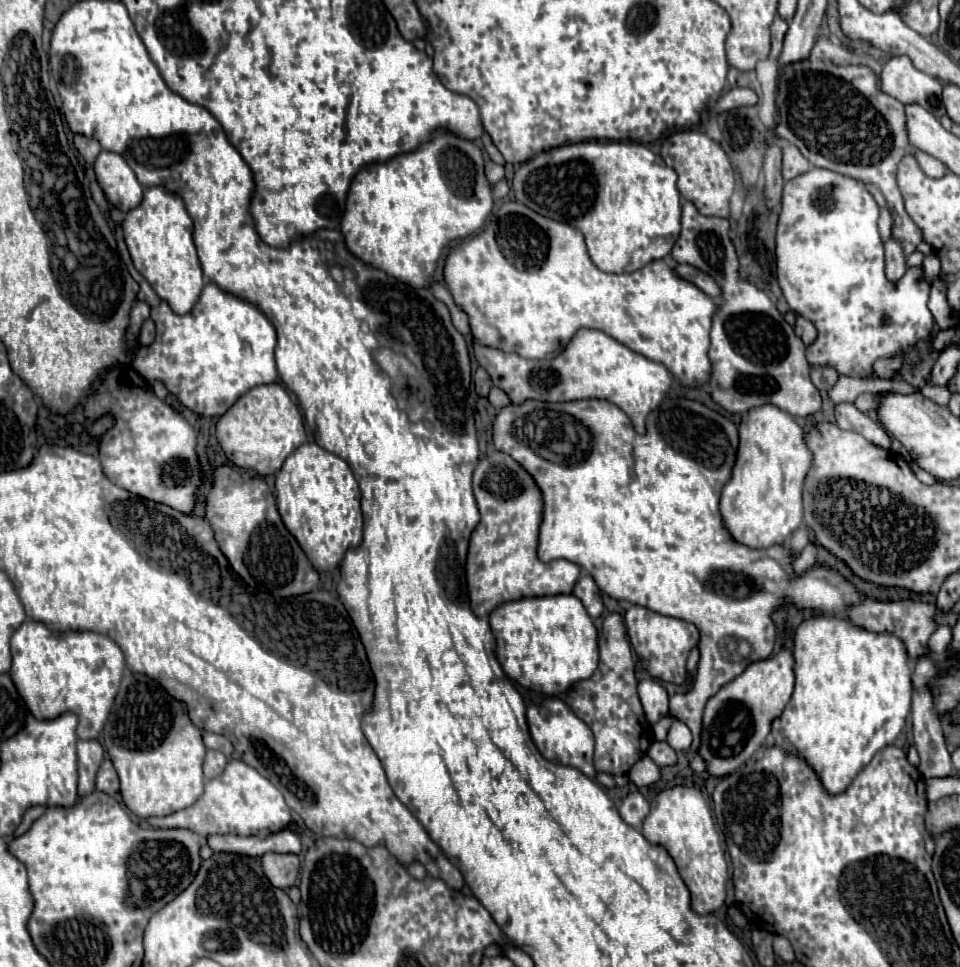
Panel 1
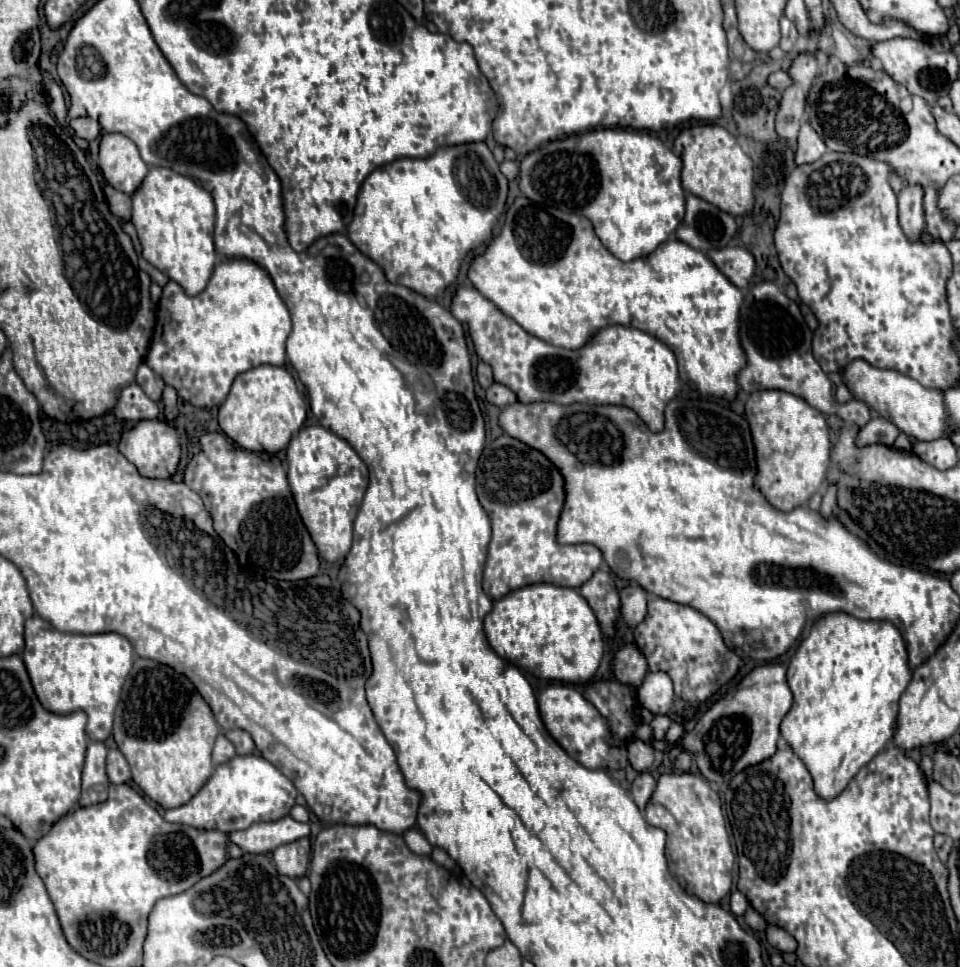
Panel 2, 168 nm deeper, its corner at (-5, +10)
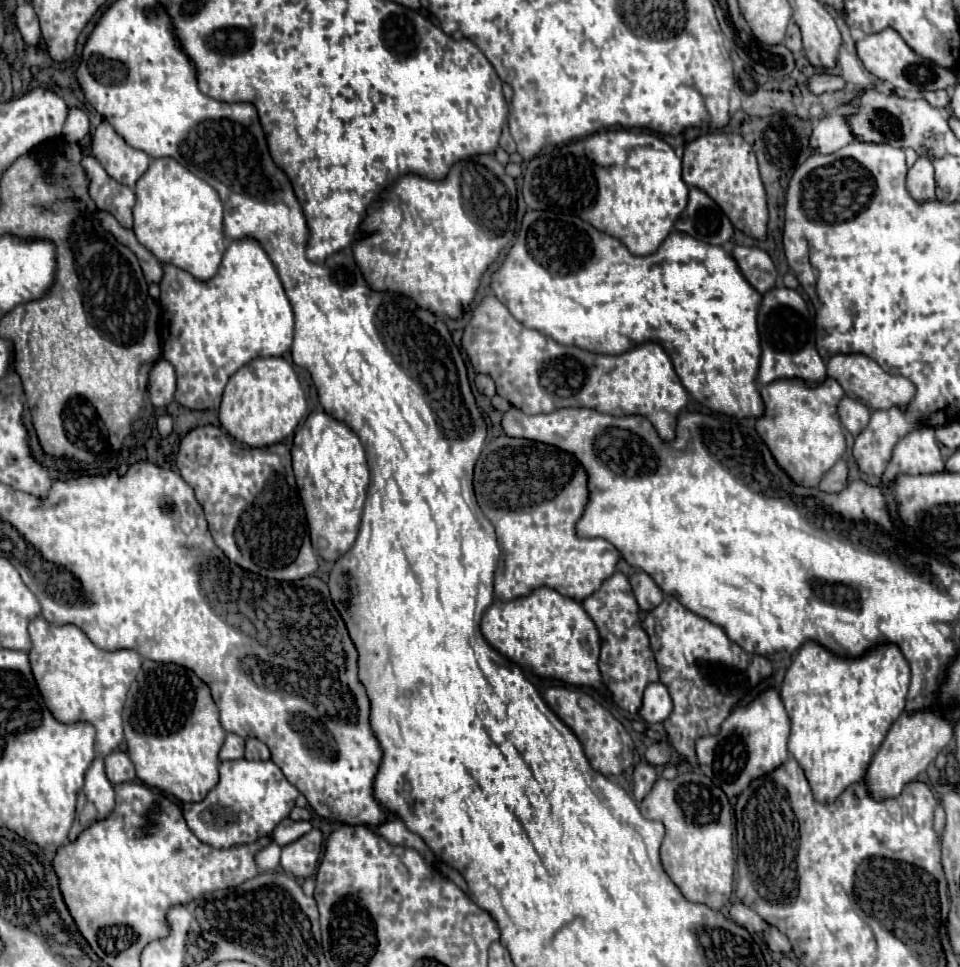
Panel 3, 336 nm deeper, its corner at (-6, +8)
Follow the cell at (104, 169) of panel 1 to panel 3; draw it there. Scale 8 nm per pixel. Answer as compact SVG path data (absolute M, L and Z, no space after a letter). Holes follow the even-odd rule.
M107 120L97 126L91 138L91 152L111 178L129 188L135 186L135 182L143 176L151 162L151 158L143 150L133 150L131 146L127 146Z

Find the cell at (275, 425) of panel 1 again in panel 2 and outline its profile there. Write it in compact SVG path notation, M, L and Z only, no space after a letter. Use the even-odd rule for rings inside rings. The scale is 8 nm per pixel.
M270 364L238 374L218 414L222 432L230 436L240 448L250 452L266 452L272 456L288 446L290 438L302 428L304 420L306 404L296 390L294 378L286 368Z

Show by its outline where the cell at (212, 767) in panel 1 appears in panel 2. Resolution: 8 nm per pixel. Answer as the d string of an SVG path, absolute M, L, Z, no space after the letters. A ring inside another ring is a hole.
M220 734L218 738L216 738L216 744L214 744L214 752L212 752L212 762L218 766L218 764L224 764L224 762L228 762L230 758L234 758L236 756L236 750L234 750L234 746L232 746L232 742L224 736L224 734Z

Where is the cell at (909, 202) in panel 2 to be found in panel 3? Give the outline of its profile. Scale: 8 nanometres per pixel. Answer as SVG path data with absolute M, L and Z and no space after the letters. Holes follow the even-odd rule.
M919 156L907 176L907 188L917 200L935 198L935 168L929 156Z

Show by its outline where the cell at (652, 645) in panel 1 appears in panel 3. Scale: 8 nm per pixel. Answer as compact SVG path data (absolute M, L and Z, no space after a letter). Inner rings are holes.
M669 594L645 616L643 628L651 638L651 648L659 666L659 680L667 686L673 698L673 712L663 722L667 744L651 744L645 758L649 764L669 764L669 760L665 760L665 750L671 746L679 758L699 770L695 742L707 734L717 734L723 718L731 714L733 706L749 690L753 690L763 678L771 676L773 666L765 656L749 652L745 652L745 660L741 660L743 648L739 644L731 642L719 626L699 618Z

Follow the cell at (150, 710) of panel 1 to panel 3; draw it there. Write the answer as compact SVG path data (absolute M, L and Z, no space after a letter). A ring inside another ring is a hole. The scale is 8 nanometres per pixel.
M143 660L143 666L127 692L127 702L123 710L125 742L129 758L137 770L137 778L149 786L173 794L181 802L201 802L209 790L219 782L219 750L225 740L225 730L219 724L219 710L211 698L209 686L177 664L159 664L153 660Z

